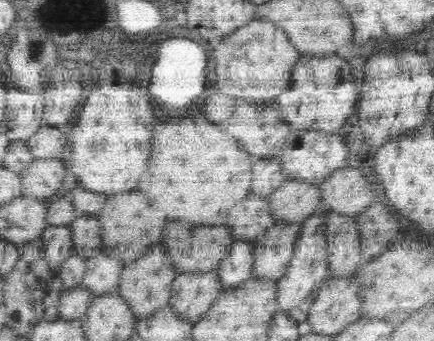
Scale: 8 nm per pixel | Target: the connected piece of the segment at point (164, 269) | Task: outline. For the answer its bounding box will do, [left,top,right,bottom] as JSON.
[117,245,177,320]

